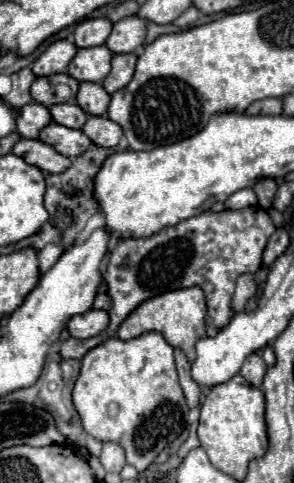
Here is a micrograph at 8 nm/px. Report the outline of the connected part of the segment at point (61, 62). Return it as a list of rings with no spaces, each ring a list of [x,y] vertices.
[[[60,39],[60,41],[54,41],[32,65],[32,71],[36,77],[50,77],[54,73],[64,73],[68,63],[72,61],[72,57],[76,55],[76,45],[66,41],[66,39]]]

